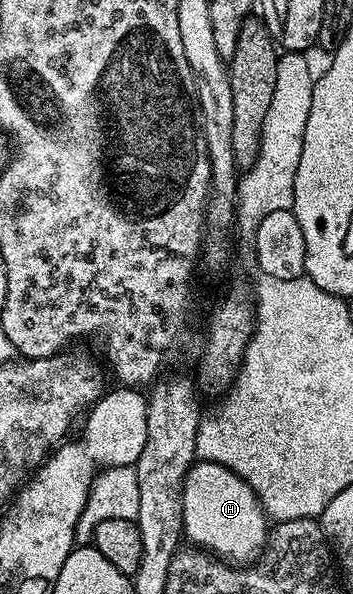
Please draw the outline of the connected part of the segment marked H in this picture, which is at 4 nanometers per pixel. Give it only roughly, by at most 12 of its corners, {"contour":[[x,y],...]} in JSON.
{"contour":[[230,467],[185,474],[186,540],[241,565],[271,530],[261,500]]}

